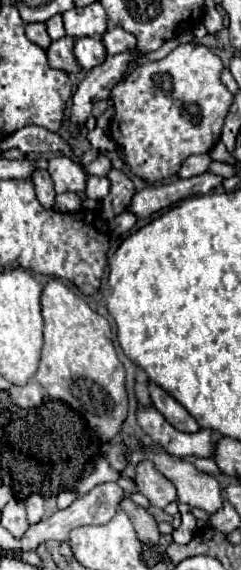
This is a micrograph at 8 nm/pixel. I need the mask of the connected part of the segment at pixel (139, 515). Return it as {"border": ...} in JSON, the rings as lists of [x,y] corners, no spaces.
{"border":[[[125,496],[119,504],[119,508],[131,518],[133,526],[135,526],[135,532],[137,532],[137,538],[145,544],[157,544],[159,542],[159,528],[157,528],[157,522],[155,518],[141,506],[137,506],[129,496]]]}

